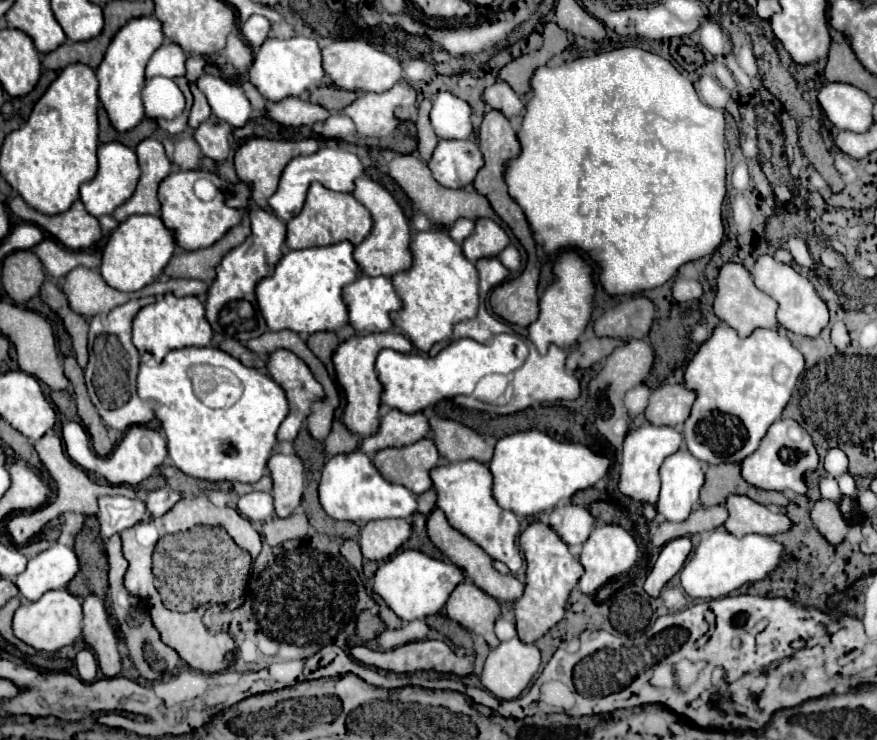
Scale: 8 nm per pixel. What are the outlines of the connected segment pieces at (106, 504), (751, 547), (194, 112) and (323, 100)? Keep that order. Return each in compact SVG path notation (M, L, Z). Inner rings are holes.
M100 496L98 500L98 522L100 522L100 536L108 540L112 534L120 534L122 530L138 524L146 514L146 504L138 498L126 496Z
M720 526L702 536L698 548L680 570L680 582L686 594L692 598L720 598L738 590L744 584L766 578L782 562L784 554L784 546L774 542L770 536L748 534L736 538Z
M190 84L190 88L192 88L192 94L194 94L194 104L192 104L192 108L190 108L188 124L190 124L192 128L198 128L204 120L210 118L212 110L210 110L210 104L208 104L206 96L198 90L198 86L196 86L196 84Z
M320 84L314 92L308 92L308 100L314 104L324 106L330 112L340 112L344 110L348 104L352 104L352 100L358 98L358 92L346 92L346 90L338 90L332 84Z

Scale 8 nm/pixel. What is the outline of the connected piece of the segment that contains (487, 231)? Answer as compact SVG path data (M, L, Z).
M478 218L474 224L474 232L462 242L462 252L468 260L476 262L480 258L498 256L498 252L504 250L508 242L510 240L506 232L496 222L492 222L490 218Z

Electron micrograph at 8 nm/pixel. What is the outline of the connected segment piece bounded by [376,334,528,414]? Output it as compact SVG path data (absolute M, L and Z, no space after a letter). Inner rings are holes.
M512 334L492 336L492 340L488 344L480 344L476 340L462 338L462 340L456 340L450 346L446 346L434 358L430 358L426 354L420 356L420 354L400 354L396 350L382 350L376 358L376 374L378 374L378 380L384 388L382 404L386 404L388 408L400 410L404 414L416 414L416 412L426 410L428 406L434 406L436 402L440 402L444 398L454 398L458 394L472 394L478 380L486 374L512 374L516 368L520 368L524 364L526 356L528 356L528 346L524 344L522 338L512 336Z

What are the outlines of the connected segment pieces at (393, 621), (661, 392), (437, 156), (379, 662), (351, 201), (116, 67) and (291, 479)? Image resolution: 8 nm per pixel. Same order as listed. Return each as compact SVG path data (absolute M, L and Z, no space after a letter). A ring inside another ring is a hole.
M376 600L378 604L380 604L380 612L378 612L378 616L380 616L380 620L386 624L386 628L400 628L402 626L402 620L382 602L382 600Z
M666 384L652 392L644 418L656 426L680 426L690 416L696 394L682 384Z
M474 138L440 140L428 162L434 180L444 188L464 188L474 180L482 166L484 160Z
M420 640L420 642L410 642L404 644L400 648L394 650L370 650L366 646L352 646L352 656L368 666L374 668L382 668L382 670L392 670L392 672L416 672L416 670L436 670L436 672L444 672L444 674L458 674L458 676L466 676L472 672L472 660L468 656L456 656L448 644L444 644L442 640Z
M312 182L306 194L302 212L294 216L292 220L288 220L286 228L288 228L286 246L290 250L310 248L310 246L328 246L328 244L344 242L344 240L358 246L372 230L372 216L352 194L332 192L318 182Z
M148 16L148 18L134 18L130 20L110 42L102 64L96 68L96 78L100 82L98 98L108 112L112 126L118 132L132 130L144 118L144 104L142 104L142 88L144 88L144 68L154 54L156 48L164 42L162 24Z
M272 454L268 470L274 482L274 510L280 518L286 518L300 506L304 492L304 464L296 454Z

